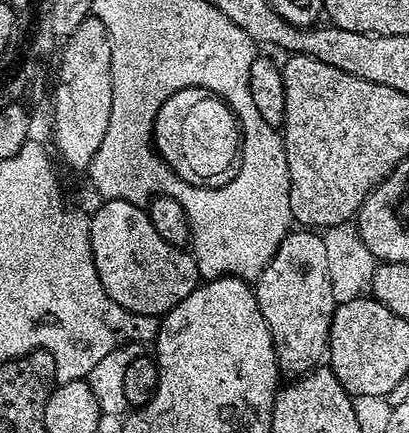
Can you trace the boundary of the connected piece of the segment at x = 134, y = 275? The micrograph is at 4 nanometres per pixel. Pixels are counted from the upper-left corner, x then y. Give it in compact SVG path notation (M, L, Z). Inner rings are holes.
M103 201L91 218L91 250L105 291L121 307L159 317L168 313L201 283L194 256L165 243L153 227L146 208L128 201Z

